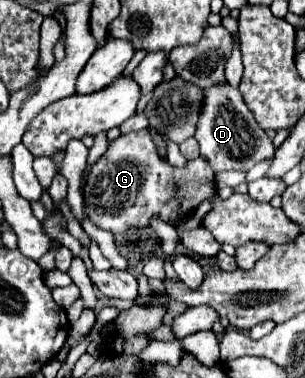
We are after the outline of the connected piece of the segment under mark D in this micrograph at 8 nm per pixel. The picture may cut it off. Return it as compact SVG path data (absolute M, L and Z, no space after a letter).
M223 81L223 85L211 85L211 89L201 89L201 93L205 93L205 97L201 97L201 117L197 121L195 139L199 141L201 155L211 161L211 167L217 173L229 169L249 171L255 163L273 157L275 147L271 139L255 123L253 113L235 87Z

